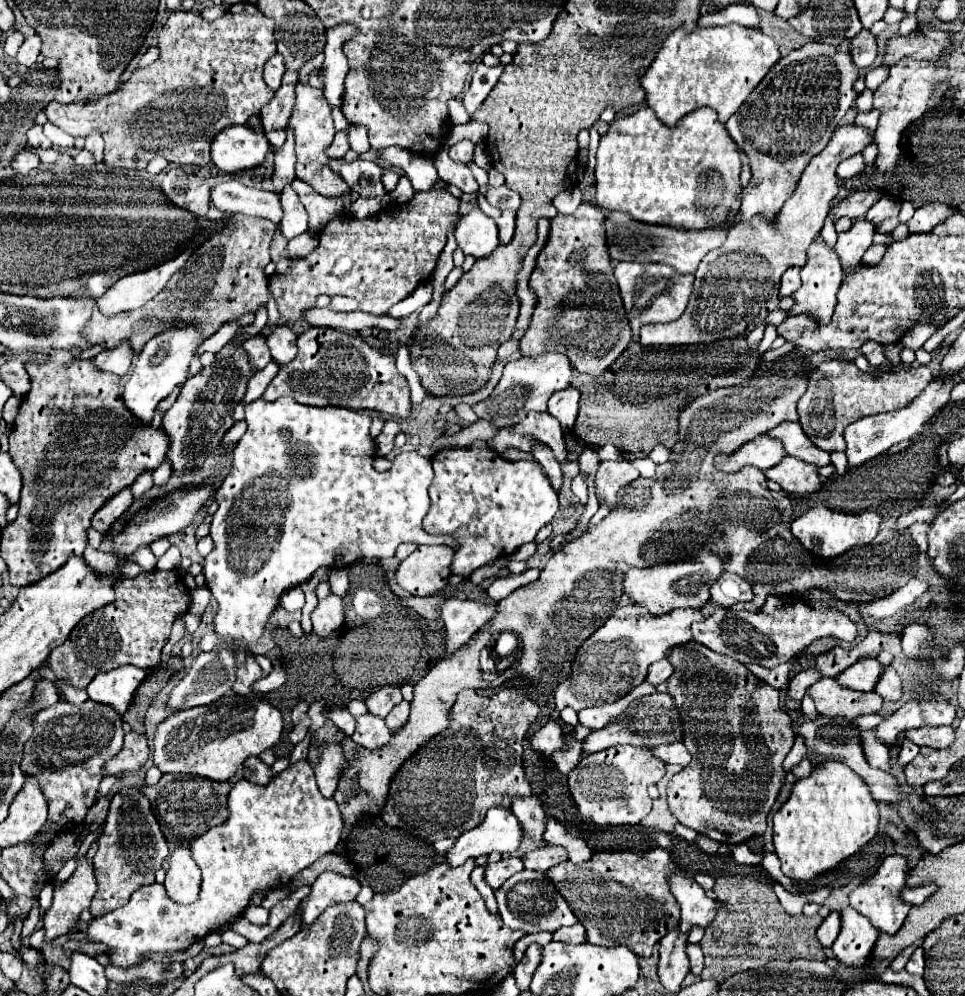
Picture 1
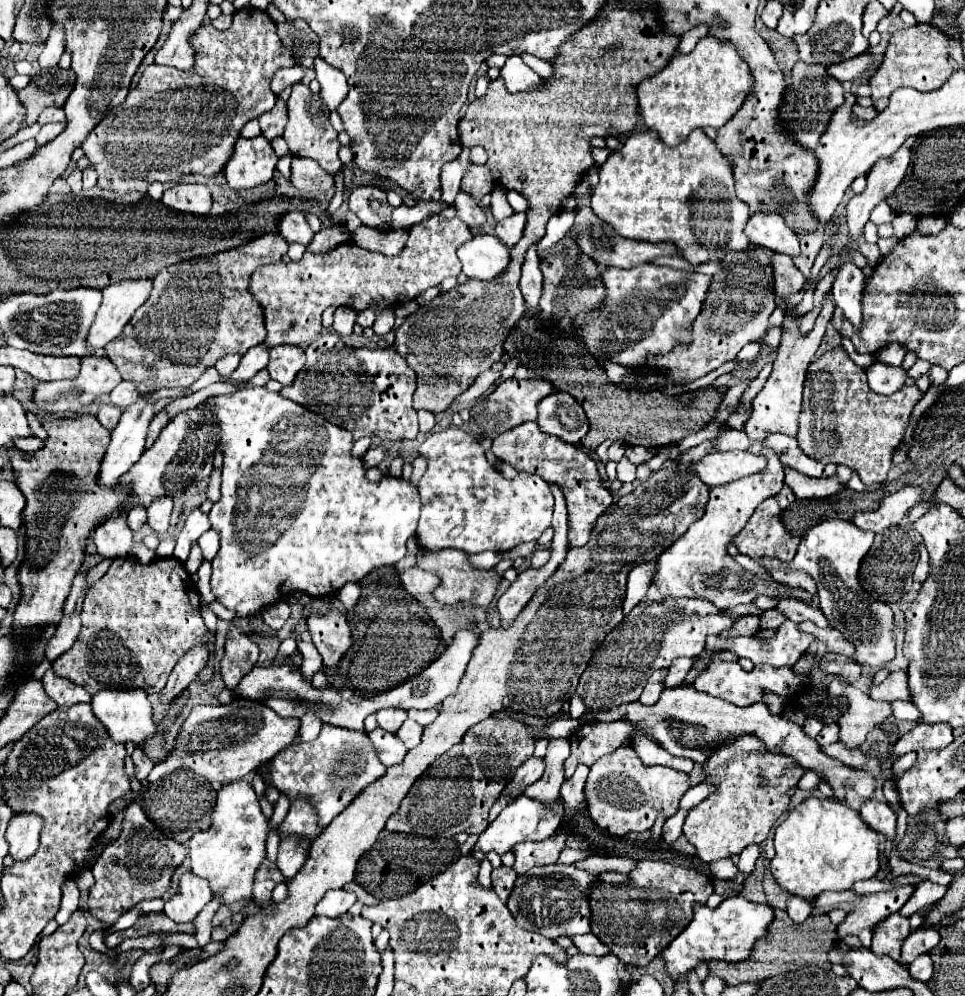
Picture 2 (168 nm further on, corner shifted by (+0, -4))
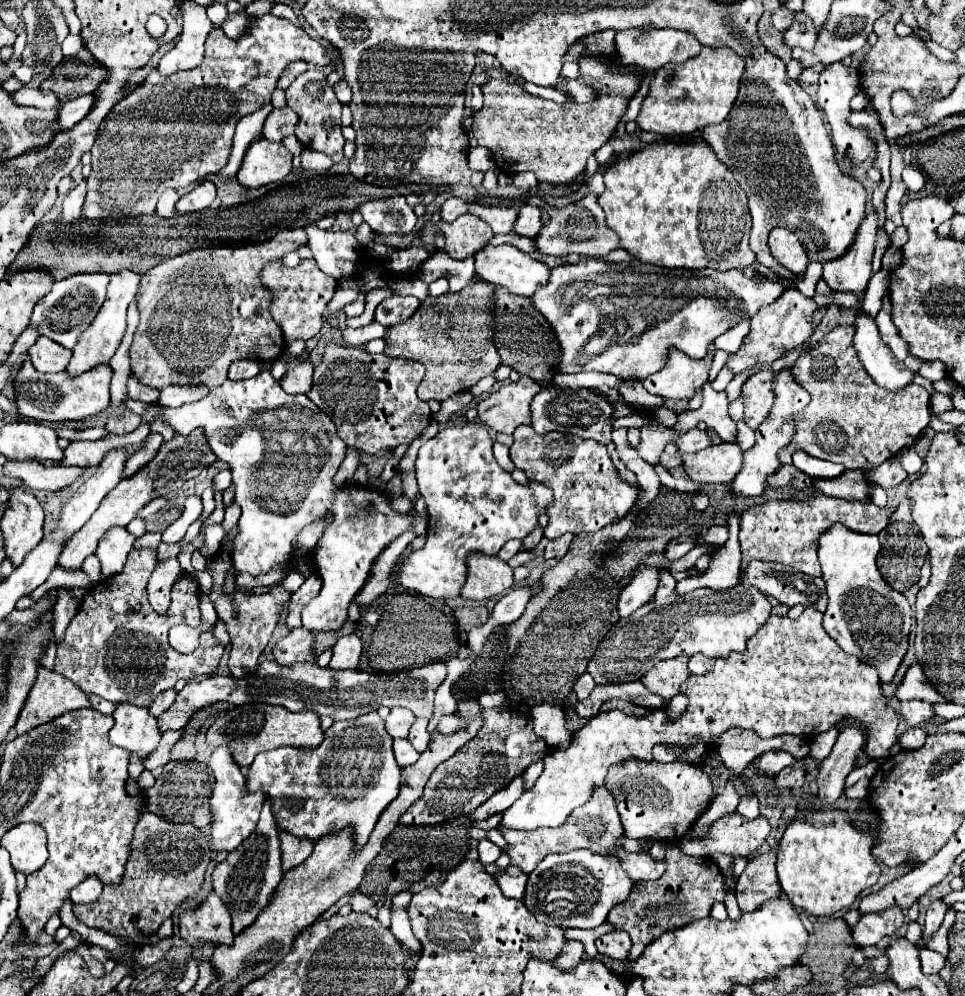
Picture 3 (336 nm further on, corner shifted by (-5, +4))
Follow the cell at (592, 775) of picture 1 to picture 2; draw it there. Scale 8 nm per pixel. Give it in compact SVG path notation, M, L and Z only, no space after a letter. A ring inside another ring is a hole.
M626 745L590 767L586 783L588 813L594 823L610 835L622 837L628 833L642 833L652 829L658 813L666 813L666 819L676 815L680 799L690 787L690 777L686 773L664 765L644 765L632 745Z

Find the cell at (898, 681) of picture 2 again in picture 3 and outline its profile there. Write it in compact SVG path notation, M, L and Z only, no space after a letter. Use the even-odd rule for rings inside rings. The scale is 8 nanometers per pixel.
M915 663L907 669L903 681L899 683L895 697L901 701L909 701L909 699L919 699L919 701L927 701L927 703L939 703L939 701L947 701L943 699L933 687L931 683L925 679L921 667Z

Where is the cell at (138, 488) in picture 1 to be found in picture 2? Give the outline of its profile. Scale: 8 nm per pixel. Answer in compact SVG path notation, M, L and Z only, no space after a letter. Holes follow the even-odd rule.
M136 505L134 509L130 509L128 517L126 517L126 523L128 523L128 527L132 531L138 531L146 523L146 509L140 507L140 505Z

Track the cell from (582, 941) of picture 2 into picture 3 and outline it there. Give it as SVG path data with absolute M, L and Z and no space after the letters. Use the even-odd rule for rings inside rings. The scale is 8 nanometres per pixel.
M609 931L597 939L597 951L611 959L627 959L631 949L631 939L623 931Z

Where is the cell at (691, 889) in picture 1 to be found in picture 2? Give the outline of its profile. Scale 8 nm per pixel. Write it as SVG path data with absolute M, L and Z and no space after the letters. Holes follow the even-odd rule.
M728 897L718 909L708 909L706 905L694 905L692 923L662 951L664 971L670 979L692 973L700 963L708 965L710 961L740 963L752 959L754 941L766 937L768 925L774 921L774 909L766 903L752 903L744 897Z

